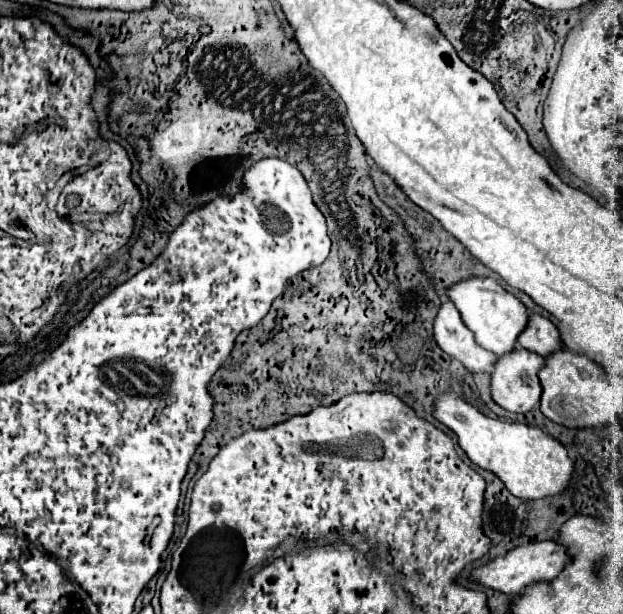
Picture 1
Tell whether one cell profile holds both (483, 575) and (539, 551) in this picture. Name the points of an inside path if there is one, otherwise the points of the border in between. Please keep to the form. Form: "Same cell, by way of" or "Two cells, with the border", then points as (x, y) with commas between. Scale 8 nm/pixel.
Same cell, by way of (513, 564)

